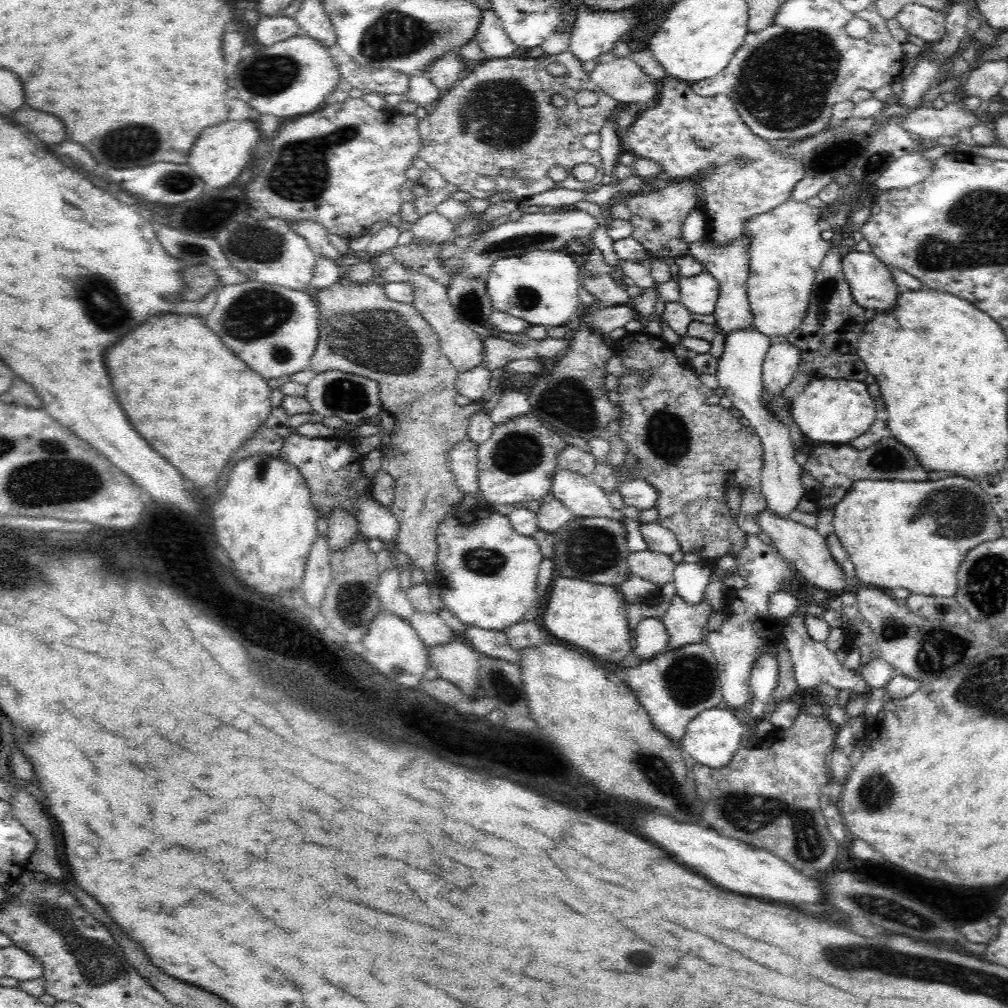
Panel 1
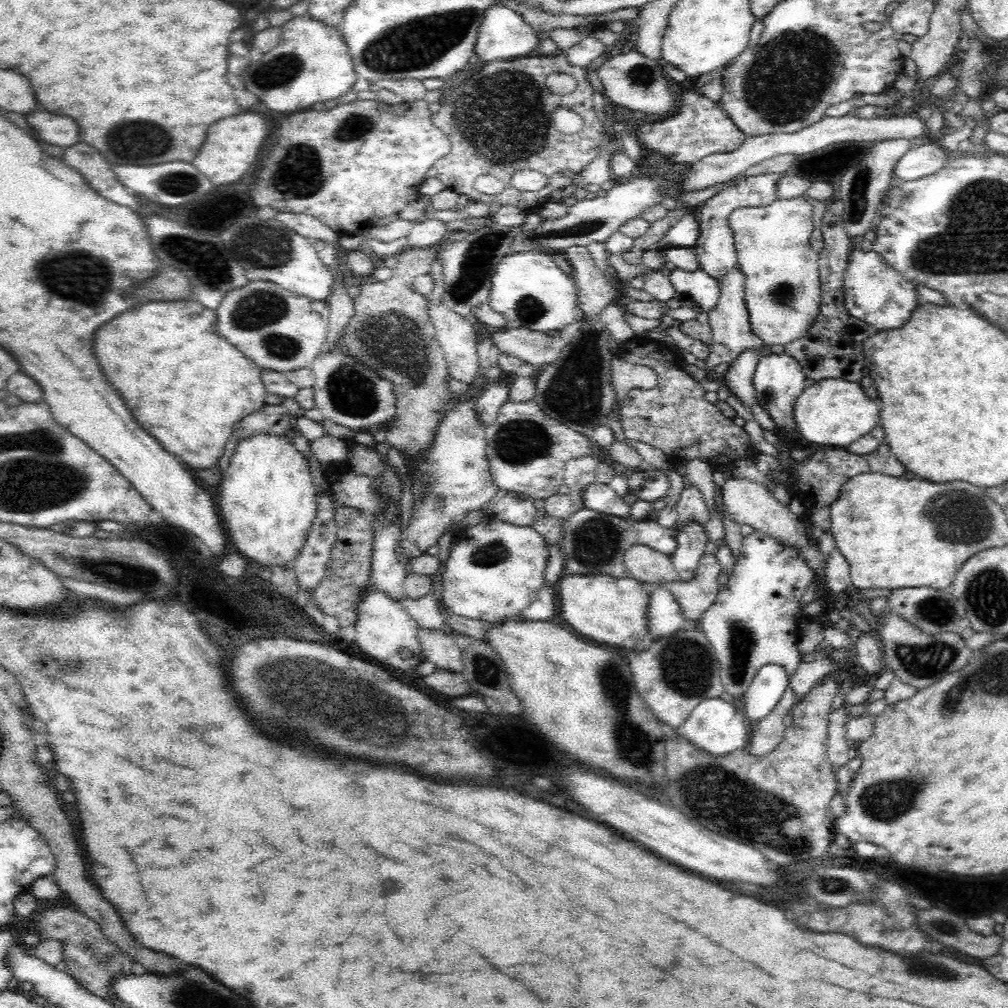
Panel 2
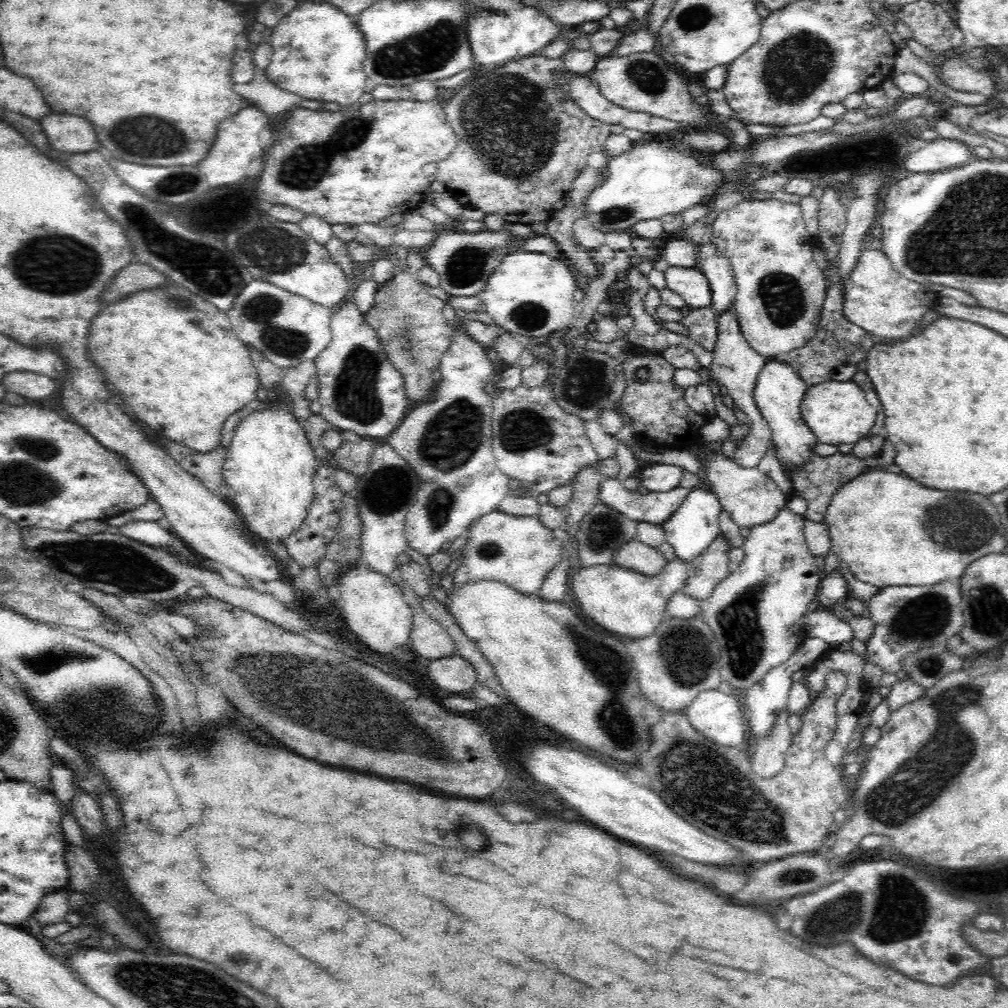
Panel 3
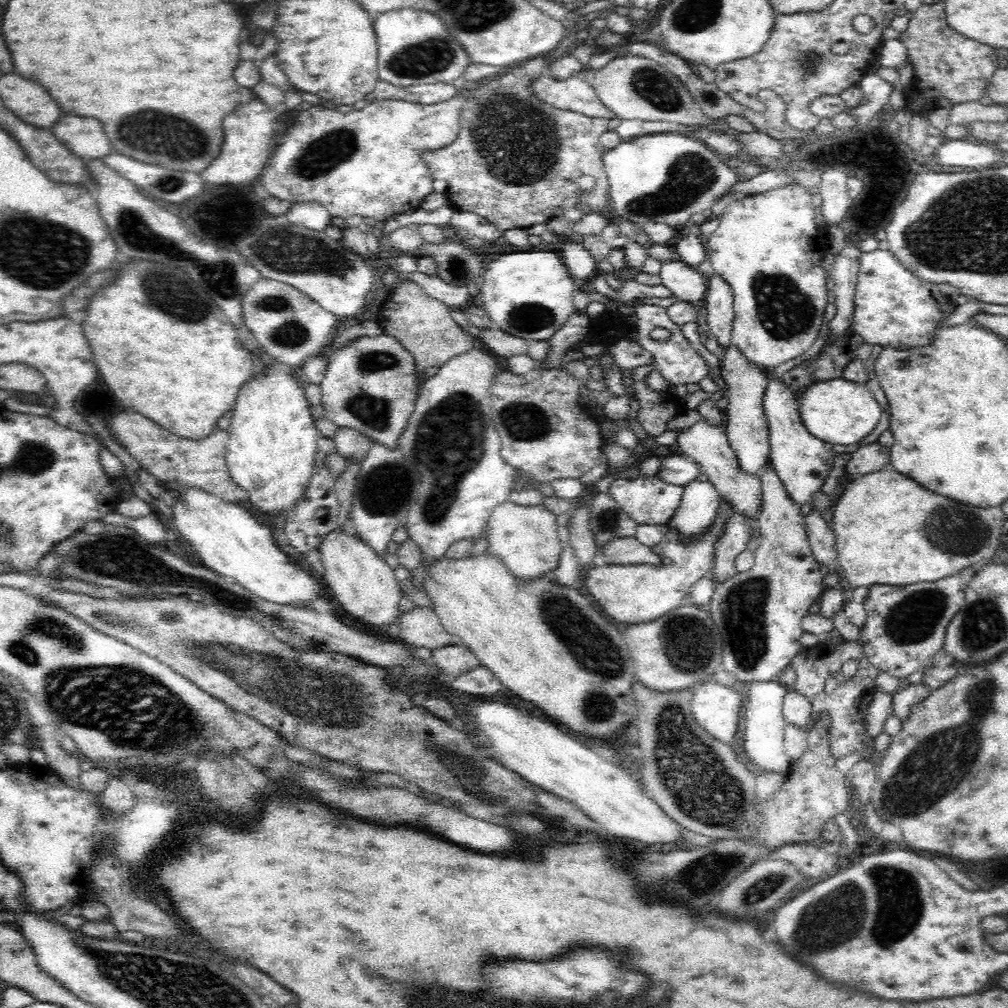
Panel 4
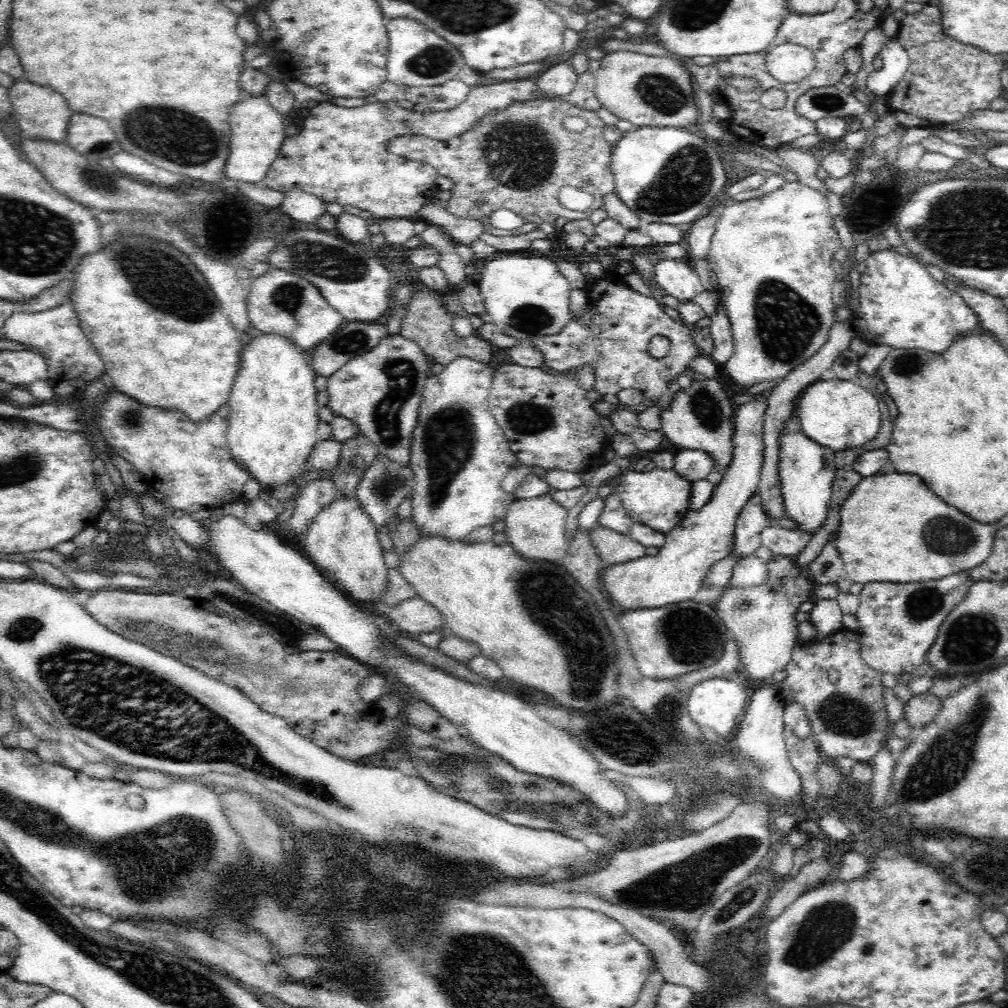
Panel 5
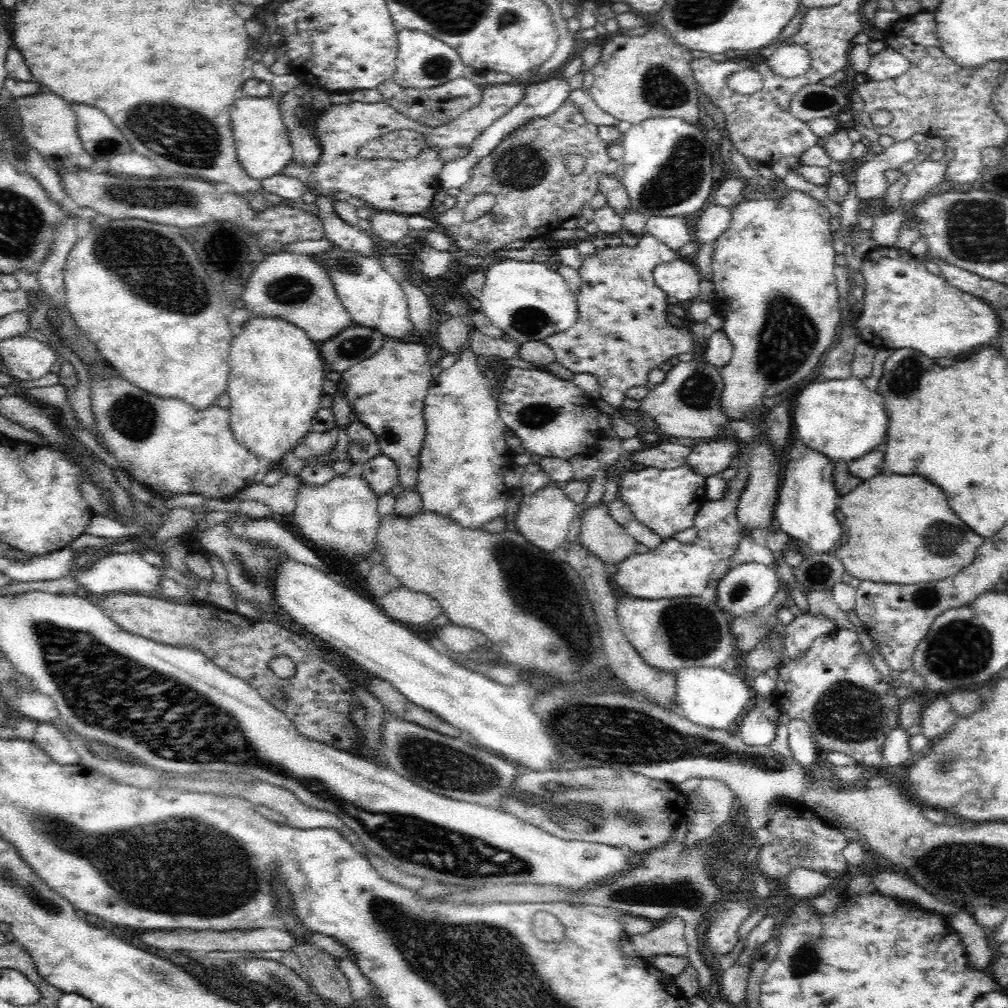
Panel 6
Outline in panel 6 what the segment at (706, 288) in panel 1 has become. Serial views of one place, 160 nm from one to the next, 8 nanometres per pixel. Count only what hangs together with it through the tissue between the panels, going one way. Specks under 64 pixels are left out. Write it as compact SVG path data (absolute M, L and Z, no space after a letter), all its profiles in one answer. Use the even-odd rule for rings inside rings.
M680 258L656 266L653 270L656 284L680 302L694 299L700 294L702 277L689 259Z

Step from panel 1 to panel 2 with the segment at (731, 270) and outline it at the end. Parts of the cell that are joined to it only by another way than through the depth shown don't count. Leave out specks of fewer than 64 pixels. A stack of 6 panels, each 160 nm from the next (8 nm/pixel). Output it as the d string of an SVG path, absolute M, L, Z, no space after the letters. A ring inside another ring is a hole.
M739 267L734 268L732 272L720 276L719 285L720 298L718 304L707 312L713 335L713 340L709 344L709 356L705 360L706 370L710 373L713 372L713 368L720 366L720 364L732 364L746 350L757 350L757 352L762 353L768 351L763 341L752 333L749 312L745 303L744 273Z

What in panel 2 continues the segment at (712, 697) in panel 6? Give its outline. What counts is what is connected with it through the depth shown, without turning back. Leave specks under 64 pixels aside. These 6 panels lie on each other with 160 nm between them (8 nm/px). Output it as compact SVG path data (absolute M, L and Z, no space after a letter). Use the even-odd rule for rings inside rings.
M720 698L704 699L696 708L692 709L691 715L676 729L678 735L682 735L694 745L714 756L724 756L731 752L744 749L747 745L748 731L752 727L746 721L745 715L738 712L736 706Z

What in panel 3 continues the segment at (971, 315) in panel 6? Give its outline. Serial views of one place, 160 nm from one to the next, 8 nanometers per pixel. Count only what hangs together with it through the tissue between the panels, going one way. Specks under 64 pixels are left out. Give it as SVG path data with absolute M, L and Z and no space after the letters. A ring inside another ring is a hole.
M881 249L860 252L856 268L844 284L843 315L846 320L860 326L872 337L906 339L916 330L926 312L935 309L940 297L928 284L908 280L892 267L890 259Z

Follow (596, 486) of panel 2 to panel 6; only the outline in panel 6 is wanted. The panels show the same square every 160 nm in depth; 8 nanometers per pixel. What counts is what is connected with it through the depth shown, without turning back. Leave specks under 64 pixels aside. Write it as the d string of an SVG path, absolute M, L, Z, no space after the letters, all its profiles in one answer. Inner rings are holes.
M688 463L668 470L653 466L637 471L630 469L617 478L617 497L630 507L633 518L665 539L694 527L694 516L707 500L705 480L706 477L694 471Z

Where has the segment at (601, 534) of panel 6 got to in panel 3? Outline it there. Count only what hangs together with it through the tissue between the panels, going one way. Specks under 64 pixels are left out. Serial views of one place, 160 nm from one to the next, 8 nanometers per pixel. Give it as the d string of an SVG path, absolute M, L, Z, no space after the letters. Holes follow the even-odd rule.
M637 539L620 547L619 552L616 552L614 564L648 577L660 574L668 566L666 558L656 547L647 546Z

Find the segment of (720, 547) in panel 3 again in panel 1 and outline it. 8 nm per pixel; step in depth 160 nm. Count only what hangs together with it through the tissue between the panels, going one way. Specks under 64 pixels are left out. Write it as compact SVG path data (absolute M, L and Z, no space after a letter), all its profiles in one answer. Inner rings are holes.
M676 594L668 606L666 614L662 617L665 629L668 631L668 649L683 647L685 644L704 642L706 624L710 614L713 614L709 599L698 605L686 603Z

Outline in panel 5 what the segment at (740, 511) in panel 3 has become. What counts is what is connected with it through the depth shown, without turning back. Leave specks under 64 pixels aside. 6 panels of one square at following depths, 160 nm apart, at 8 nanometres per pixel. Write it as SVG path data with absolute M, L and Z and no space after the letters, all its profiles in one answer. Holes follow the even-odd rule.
M692 375L691 386L671 394L671 403L660 413L661 431L679 450L704 450L718 466L727 467L733 455L735 404L726 384L719 378Z

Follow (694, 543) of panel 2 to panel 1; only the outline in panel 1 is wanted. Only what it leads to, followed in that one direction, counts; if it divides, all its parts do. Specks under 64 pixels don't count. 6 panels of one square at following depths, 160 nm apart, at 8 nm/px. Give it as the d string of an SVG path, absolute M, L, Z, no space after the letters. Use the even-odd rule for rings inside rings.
M680 562L673 572L677 594L687 604L698 605L705 597L711 571L703 562Z

